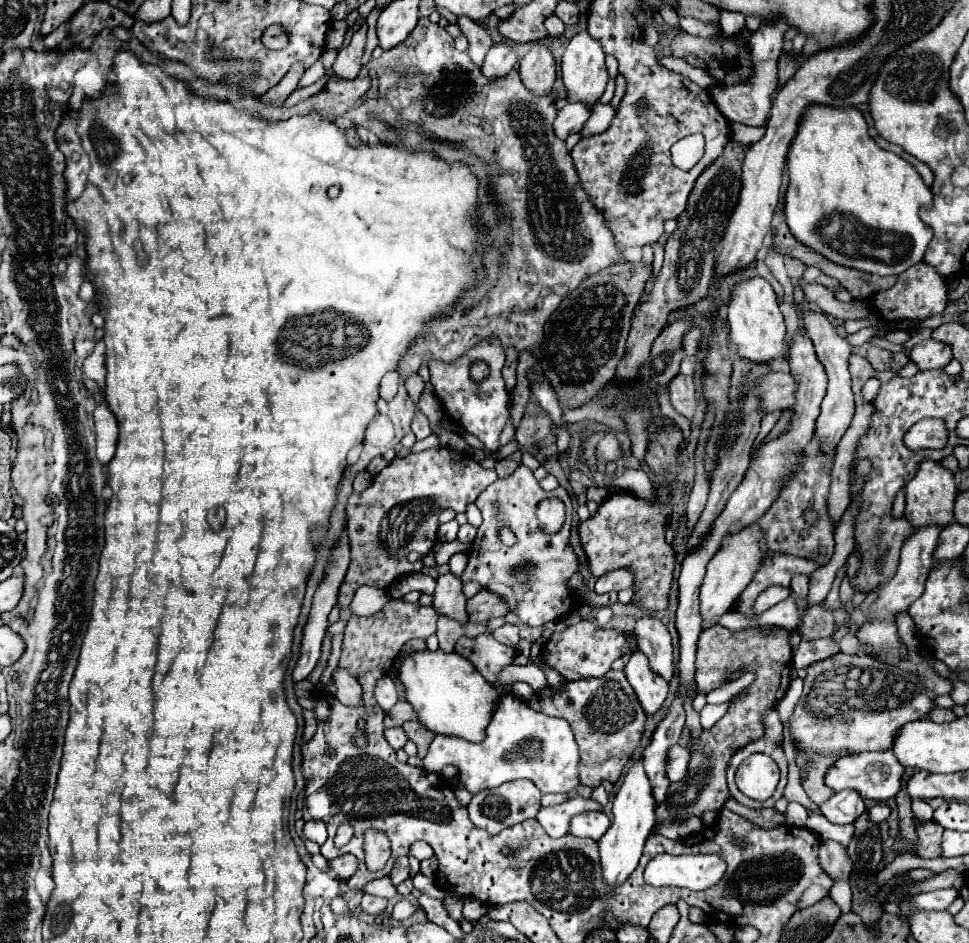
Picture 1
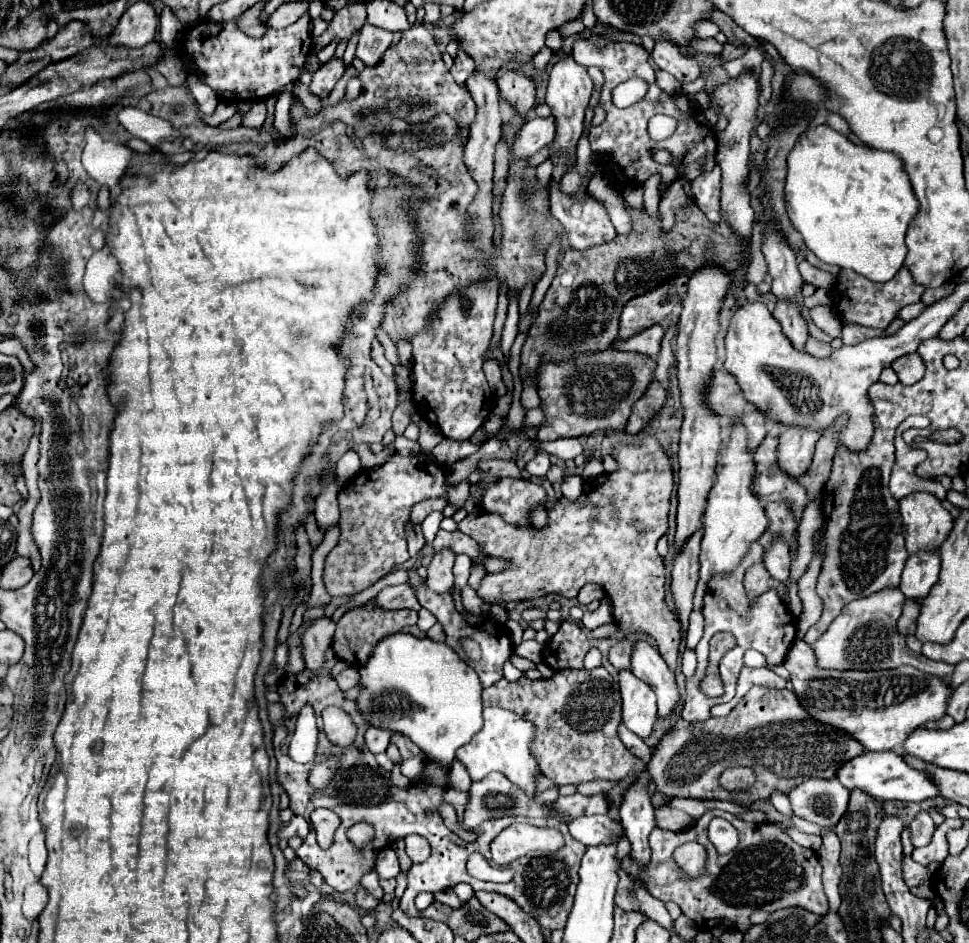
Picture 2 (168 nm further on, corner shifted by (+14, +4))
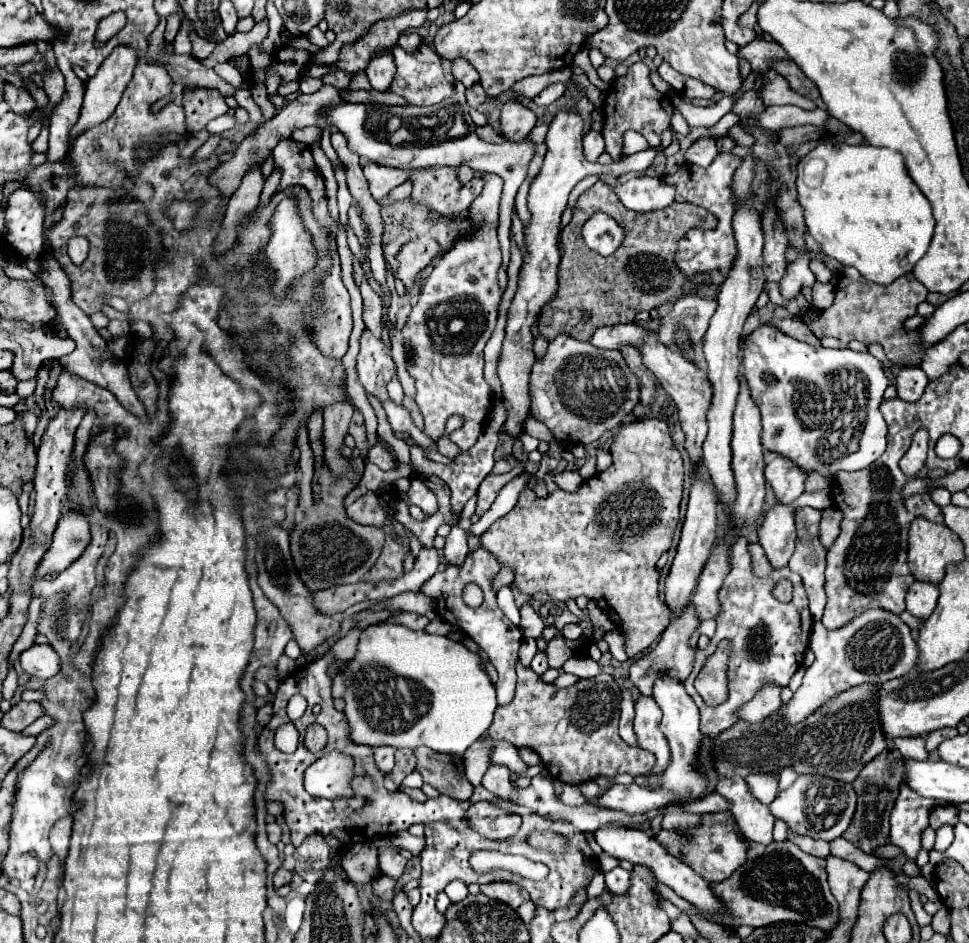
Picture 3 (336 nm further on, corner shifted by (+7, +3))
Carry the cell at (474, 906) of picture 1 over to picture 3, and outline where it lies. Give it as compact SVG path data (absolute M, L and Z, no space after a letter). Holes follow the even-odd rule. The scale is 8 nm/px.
M454 880L454 882L450 882L450 884L446 886L446 890L444 890L444 892L448 894L448 898L450 898L452 902L464 900L464 898L468 896L468 888L466 888L466 884L464 884L464 882L460 882L460 880Z

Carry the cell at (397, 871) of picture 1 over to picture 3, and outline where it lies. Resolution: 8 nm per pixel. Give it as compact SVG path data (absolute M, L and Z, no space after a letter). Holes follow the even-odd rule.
M388 838L378 842L378 860L380 860L380 872L382 874L386 874L386 876L390 876L394 880L398 880L402 876L404 866L406 866L406 858L402 858L394 850L394 846L392 846L392 842Z

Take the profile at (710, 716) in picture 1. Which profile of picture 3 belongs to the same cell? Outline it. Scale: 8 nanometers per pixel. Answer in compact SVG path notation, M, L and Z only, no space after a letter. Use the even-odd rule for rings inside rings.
M764 684L764 688L756 692L754 700L748 700L748 704L738 710L738 716L752 724L762 722L766 716L770 716L774 710L778 710L778 706L782 706L780 692L782 692L782 686Z

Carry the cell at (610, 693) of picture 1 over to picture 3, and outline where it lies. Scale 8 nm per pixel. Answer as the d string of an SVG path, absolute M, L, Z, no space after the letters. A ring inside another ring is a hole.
M520 664L516 666L518 682L516 682L516 694L510 704L498 706L494 714L494 722L488 728L488 734L492 738L508 740L518 748L528 748L536 752L550 772L554 780L566 782L566 784L582 784L586 780L594 780L598 776L618 776L618 774L630 774L630 776L640 776L652 772L652 766L656 760L652 754L640 748L628 746L620 736L618 736L618 714L620 714L620 694L622 688L618 686L616 678L610 674L598 674L594 678L582 678L574 686L560 690L554 684L546 684L540 680L540 676L532 668L522 668Z

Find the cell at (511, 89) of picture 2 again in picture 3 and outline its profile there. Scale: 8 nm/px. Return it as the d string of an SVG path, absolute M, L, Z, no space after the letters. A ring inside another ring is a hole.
M514 98L502 104L500 124L506 140L522 140L536 126L536 114Z

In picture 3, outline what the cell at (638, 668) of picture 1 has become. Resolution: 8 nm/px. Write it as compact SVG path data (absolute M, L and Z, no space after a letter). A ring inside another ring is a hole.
M640 694L638 700L634 702L634 710L636 710L634 732L638 736L638 746L656 756L656 766L652 774L660 774L666 770L670 762L668 742L664 734L660 734L660 718L662 718L660 708L656 706L656 700L652 696Z

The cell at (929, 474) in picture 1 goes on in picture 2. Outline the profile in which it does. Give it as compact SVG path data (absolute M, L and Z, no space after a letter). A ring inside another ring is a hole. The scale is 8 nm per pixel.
M911 493L899 501L903 537L909 555L937 551L953 529L953 517L929 493Z

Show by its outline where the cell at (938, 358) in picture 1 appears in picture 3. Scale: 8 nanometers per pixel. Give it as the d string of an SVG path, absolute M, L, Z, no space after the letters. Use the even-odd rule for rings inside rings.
M900 366L896 374L896 388L898 388L898 398L906 402L914 402L922 396L924 388L928 384L928 376L920 366Z

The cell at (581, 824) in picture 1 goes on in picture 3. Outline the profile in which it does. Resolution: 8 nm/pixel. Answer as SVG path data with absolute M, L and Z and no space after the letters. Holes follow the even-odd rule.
M606 824L606 826L602 826L602 828L598 828L598 830L594 832L594 838L596 838L598 846L600 846L606 854L610 854L610 856L614 856L614 858L618 858L618 860L628 860L628 862L632 862L632 864L648 866L648 868L654 872L656 880L660 880L662 884L670 886L680 898L688 900L690 904L696 904L700 910L704 910L704 912L718 912L718 910L720 910L720 904L716 902L712 890L708 888L708 882L706 882L704 878L700 878L692 868L688 868L688 864L684 864L684 862L680 862L678 858L674 858L672 854L668 854L668 852L666 852L652 836L648 836L644 830L640 830L640 828L628 828L628 826L622 826L622 824Z

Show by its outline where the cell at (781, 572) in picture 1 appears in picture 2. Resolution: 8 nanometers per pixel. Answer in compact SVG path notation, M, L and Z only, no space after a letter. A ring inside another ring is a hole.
M751 543L749 545L749 551L747 555L743 557L743 561L731 571L731 573L723 573L723 575L717 575L709 581L707 585L707 593L705 593L705 607L703 607L703 617L705 617L705 635L703 639L699 641L699 645L695 647L695 653L697 653L697 669L695 669L695 675L691 679L685 679L685 689L687 689L687 697L685 697L685 703L683 703L683 711L681 711L681 717L689 723L695 723L695 721L707 721L711 717L711 707L717 705L717 703L725 703L725 701L731 701L733 695L735 695L735 685L737 685L737 677L743 669L743 653L747 649L757 649L759 653L765 655L765 661L767 661L767 667L775 667L779 663L785 661L787 657L787 651L791 649L791 643L795 641L795 635L797 635L797 619L791 615L791 611L785 607L785 603L778 596L775 589L771 589L759 599L753 607L749 607L749 599L747 599L747 593L745 593L745 587L743 587L743 573L749 565L753 563L759 563L763 561L763 547L759 543ZM717 631L731 631L737 639L737 647L733 647L723 659L721 659L721 679L723 679L723 685L725 685L725 695L719 697L719 699L709 699L701 693L699 689L699 681L701 677L705 675L705 669L707 669L707 649L709 649L709 641L711 637L717 633Z

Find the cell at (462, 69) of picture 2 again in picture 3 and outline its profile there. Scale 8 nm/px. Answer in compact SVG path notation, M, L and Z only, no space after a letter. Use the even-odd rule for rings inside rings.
M474 84L472 88L466 90L466 98L468 98L468 104L474 108L474 106L478 106L478 104L482 104L486 100L486 94L484 94L480 84Z

